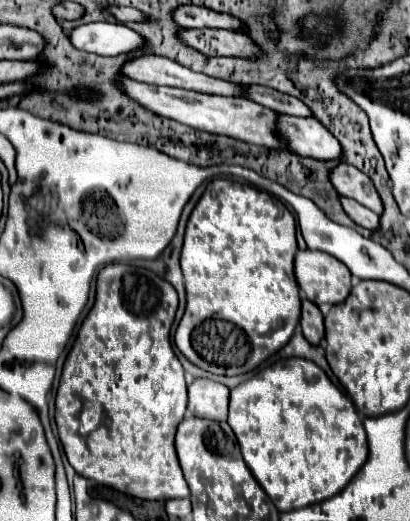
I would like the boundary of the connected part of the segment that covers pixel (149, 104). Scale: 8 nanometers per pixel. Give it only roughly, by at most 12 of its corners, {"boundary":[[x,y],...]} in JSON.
{"boundary":[[115,78],[145,110],[283,148],[277,112],[247,98]]}

